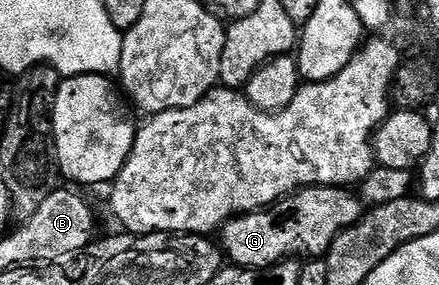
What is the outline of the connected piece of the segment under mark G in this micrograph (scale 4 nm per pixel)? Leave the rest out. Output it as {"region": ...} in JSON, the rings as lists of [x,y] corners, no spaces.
{"region":[[[303,187],[279,199],[273,207],[264,211],[251,211],[249,215],[238,215],[220,228],[220,246],[225,258],[235,267],[243,269],[261,269],[272,267],[275,263],[284,263],[295,257],[322,257],[329,251],[332,241],[344,231],[362,220],[364,203],[353,190],[344,187]]]}

